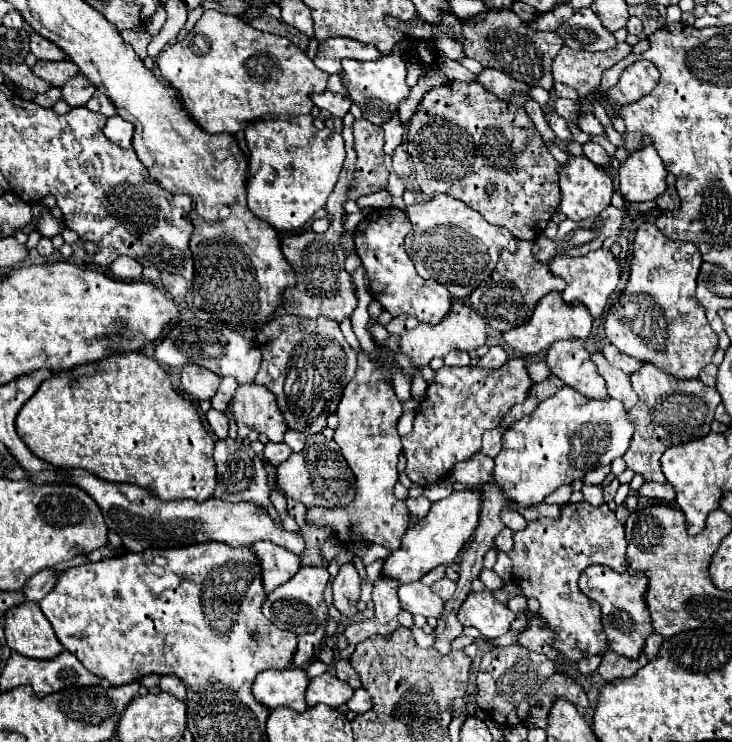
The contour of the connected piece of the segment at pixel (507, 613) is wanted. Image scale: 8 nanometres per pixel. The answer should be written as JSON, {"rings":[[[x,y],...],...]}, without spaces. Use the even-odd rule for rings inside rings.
{"rings":[[[490,590],[470,592],[466,602],[458,612],[462,626],[474,626],[484,638],[498,638],[510,630],[510,624],[516,620],[516,612],[508,610],[498,602]]]}

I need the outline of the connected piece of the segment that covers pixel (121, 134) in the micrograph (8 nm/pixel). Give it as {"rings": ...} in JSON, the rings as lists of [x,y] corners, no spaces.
{"rings":[[[118,114],[116,116],[110,116],[106,120],[106,126],[104,126],[104,136],[108,140],[112,140],[114,144],[122,146],[122,148],[130,148],[130,138],[132,138],[132,128],[130,128],[130,122],[120,118]]]}

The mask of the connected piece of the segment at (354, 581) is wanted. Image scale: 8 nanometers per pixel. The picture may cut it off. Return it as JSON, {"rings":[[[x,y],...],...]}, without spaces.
{"rings":[[[352,564],[340,568],[338,576],[332,580],[332,594],[334,606],[346,618],[354,618],[358,614],[356,604],[360,600],[360,576]]]}

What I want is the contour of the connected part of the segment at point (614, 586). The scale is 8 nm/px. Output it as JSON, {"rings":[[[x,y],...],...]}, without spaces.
{"rings":[[[588,566],[588,570],[584,570],[578,580],[580,590],[588,598],[596,600],[602,608],[602,624],[608,636],[608,648],[626,658],[638,658],[644,650],[646,638],[654,632],[650,624],[650,612],[644,602],[644,596],[648,592],[646,582],[648,580],[642,574],[618,574],[608,566]]]}

